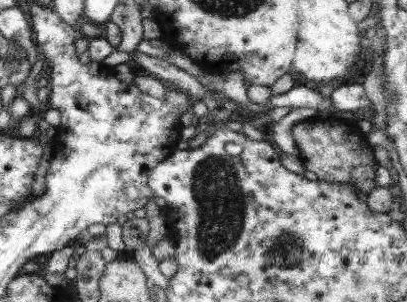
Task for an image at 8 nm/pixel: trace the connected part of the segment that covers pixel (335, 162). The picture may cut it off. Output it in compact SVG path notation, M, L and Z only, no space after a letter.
M331 114L312 116L293 127L293 136L299 151L299 159L306 171L312 171L318 180L330 183L346 183L367 195L376 188L374 183L374 157L372 147L362 139L355 123L337 119Z

